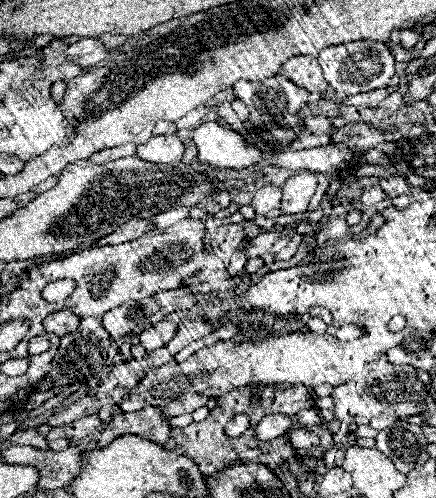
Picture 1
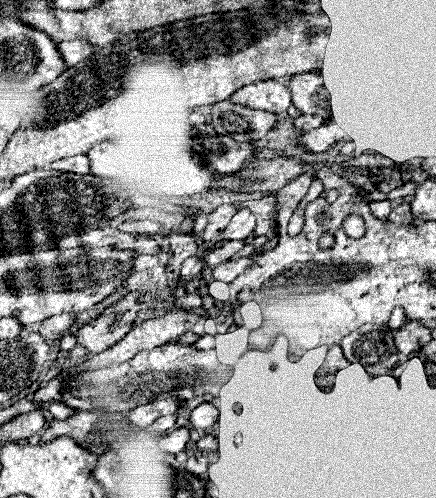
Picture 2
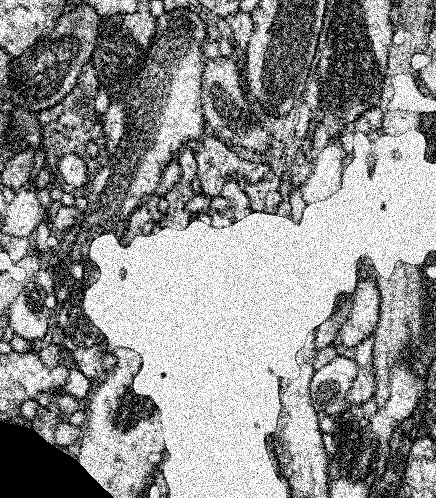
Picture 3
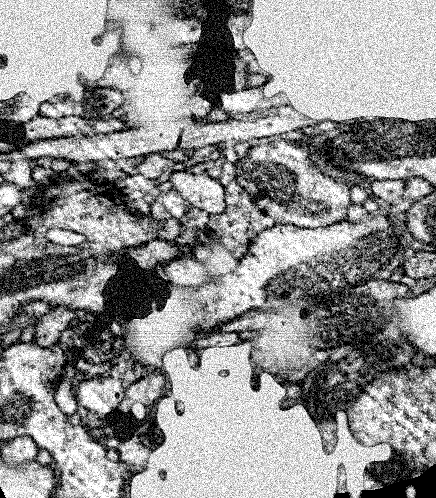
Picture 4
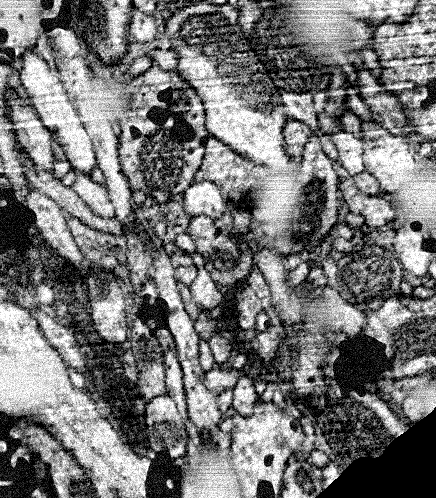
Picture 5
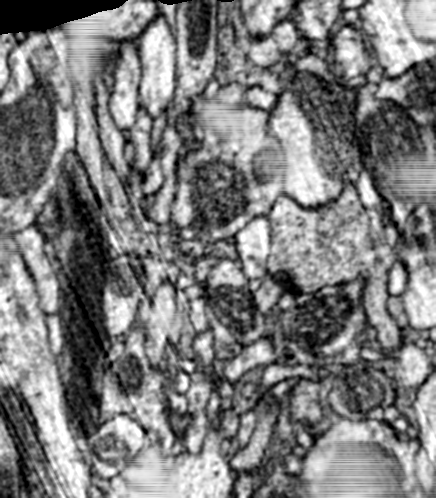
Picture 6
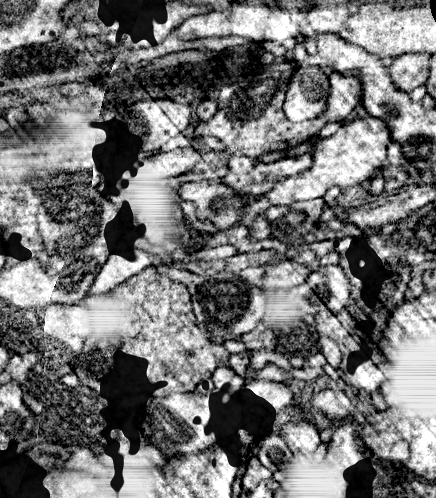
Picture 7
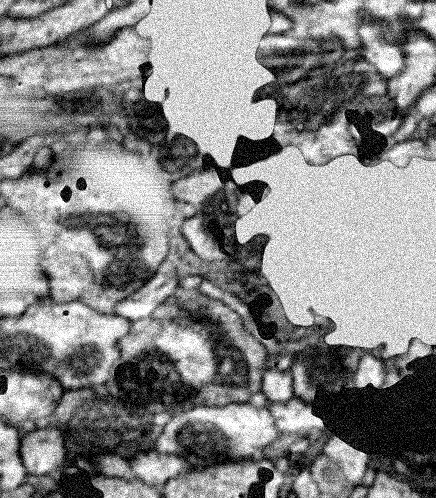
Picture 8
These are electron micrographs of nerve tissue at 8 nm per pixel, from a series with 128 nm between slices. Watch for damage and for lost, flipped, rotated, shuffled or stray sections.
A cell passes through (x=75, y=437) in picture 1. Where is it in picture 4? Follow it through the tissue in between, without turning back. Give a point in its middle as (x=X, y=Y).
(x=421, y=265)

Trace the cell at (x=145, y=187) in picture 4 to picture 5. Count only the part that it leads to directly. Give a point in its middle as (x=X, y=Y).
(x=206, y=294)

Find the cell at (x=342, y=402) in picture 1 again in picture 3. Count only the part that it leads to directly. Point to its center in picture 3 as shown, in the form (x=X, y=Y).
(x=64, y=217)

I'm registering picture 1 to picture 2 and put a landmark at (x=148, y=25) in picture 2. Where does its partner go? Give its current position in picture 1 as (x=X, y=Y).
(x=182, y=14)

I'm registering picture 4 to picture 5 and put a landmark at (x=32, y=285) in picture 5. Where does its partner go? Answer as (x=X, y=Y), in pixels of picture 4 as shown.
(x=172, y=13)

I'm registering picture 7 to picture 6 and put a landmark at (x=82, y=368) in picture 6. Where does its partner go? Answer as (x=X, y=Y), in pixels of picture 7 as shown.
(x=219, y=68)

